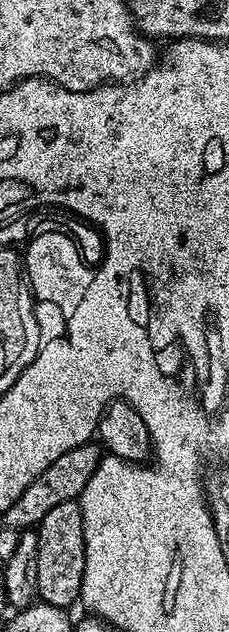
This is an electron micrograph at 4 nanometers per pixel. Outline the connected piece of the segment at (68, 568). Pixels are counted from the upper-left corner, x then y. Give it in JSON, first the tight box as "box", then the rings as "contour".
{"box":[35,501,86,609],"contour":[[[73,501],[62,505],[54,505],[54,509],[50,509],[50,513],[46,513],[46,517],[42,517],[42,521],[35,528],[35,533],[38,537],[38,585],[36,586],[36,594],[39,602],[65,609],[71,608],[71,603],[75,604],[80,598],[82,577],[86,565],[84,522],[82,521],[79,502]]]}

